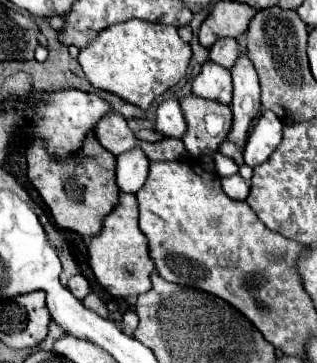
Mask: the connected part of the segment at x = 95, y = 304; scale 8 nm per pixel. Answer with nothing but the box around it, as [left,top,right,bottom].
[83,292,109,318]

